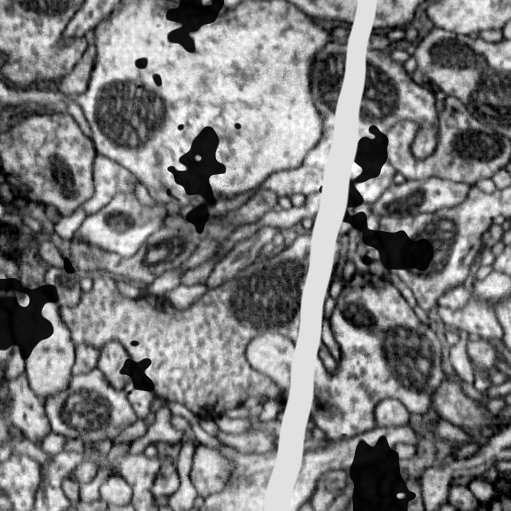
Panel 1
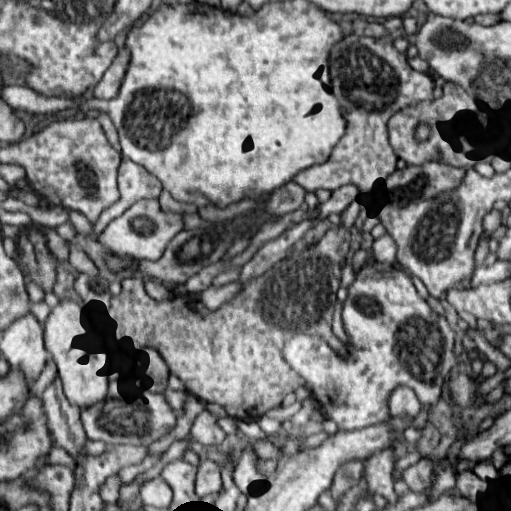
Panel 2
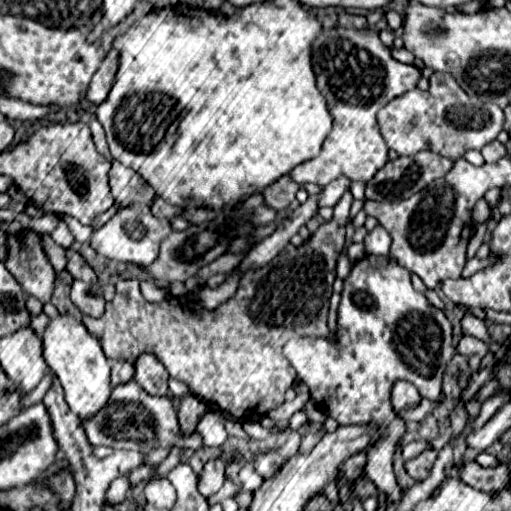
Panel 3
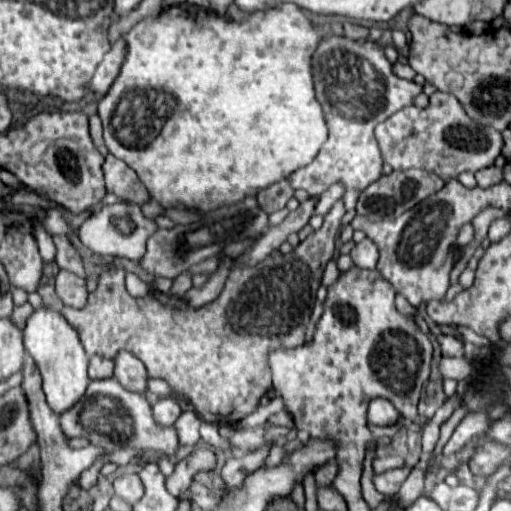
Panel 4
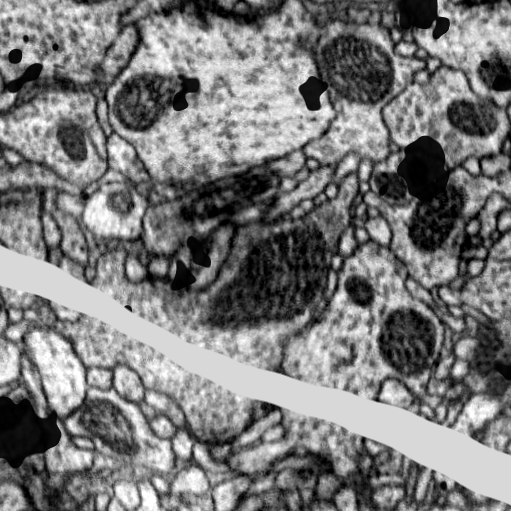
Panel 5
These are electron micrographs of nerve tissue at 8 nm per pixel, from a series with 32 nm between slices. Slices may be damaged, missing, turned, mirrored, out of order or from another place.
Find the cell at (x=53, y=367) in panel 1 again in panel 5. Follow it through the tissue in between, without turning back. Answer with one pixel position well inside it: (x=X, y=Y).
(x=63, y=373)

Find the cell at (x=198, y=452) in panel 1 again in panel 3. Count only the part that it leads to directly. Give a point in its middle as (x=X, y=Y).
(x=250, y=479)

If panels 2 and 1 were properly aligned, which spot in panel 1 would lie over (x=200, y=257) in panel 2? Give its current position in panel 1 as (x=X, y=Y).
(x=174, y=256)

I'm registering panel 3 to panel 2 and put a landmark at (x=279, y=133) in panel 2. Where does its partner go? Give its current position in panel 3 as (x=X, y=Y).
(x=268, y=131)

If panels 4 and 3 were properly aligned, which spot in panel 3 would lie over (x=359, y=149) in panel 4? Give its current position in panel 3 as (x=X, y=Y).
(x=363, y=135)

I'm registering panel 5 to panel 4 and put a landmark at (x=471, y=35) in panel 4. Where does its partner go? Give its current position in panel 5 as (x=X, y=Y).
(x=472, y=5)

